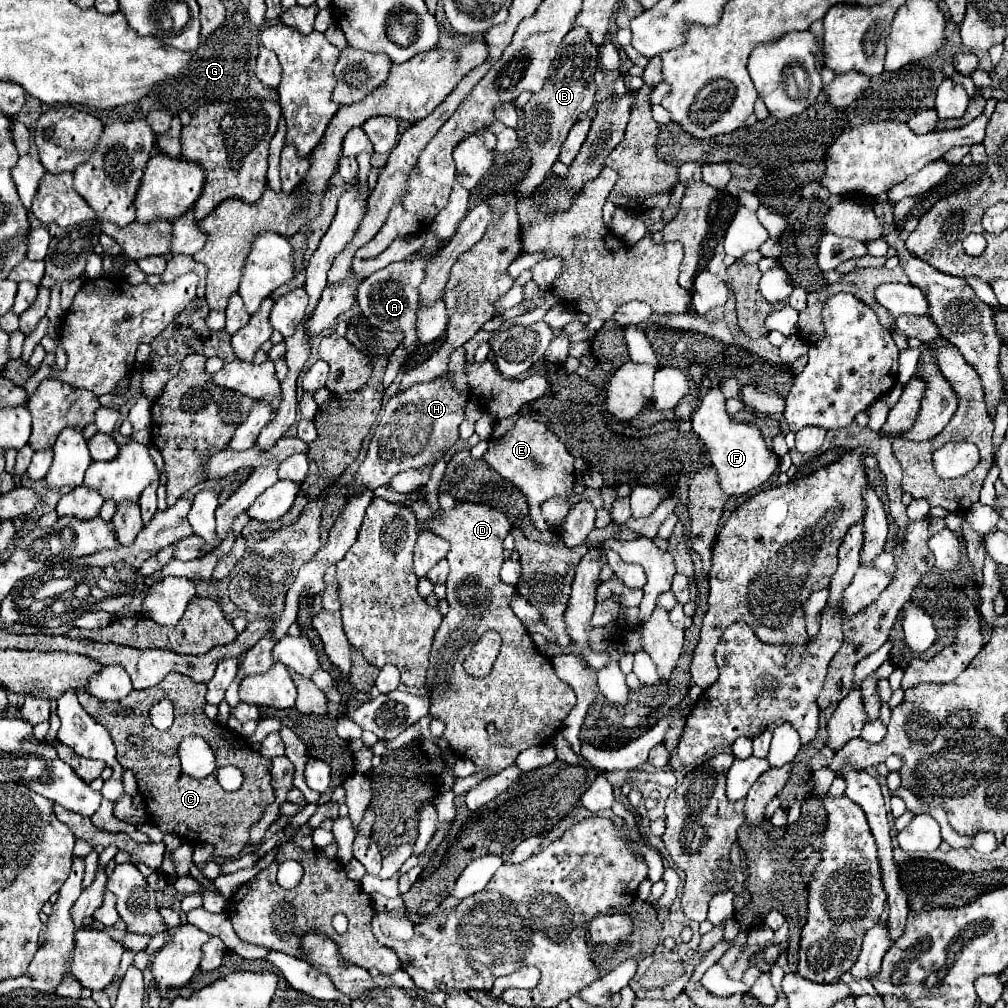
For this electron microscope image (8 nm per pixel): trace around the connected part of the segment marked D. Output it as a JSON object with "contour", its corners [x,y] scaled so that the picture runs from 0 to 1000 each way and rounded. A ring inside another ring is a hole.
{"contour":[[[453,499],[447,507],[438,507],[436,517],[422,517],[422,527],[430,527],[443,535],[447,539],[447,547],[443,549],[445,557],[445,572],[443,572],[443,598],[445,608],[441,610],[438,622],[432,628],[430,642],[426,648],[426,664],[424,664],[424,676],[422,684],[424,689],[430,693],[426,707],[441,717],[439,731],[445,737],[445,743],[459,751],[467,753],[471,757],[471,765],[485,765],[495,767],[511,757],[513,749],[529,739],[541,739],[549,733],[549,729],[555,725],[559,713],[564,709],[564,705],[570,701],[570,686],[557,676],[551,670],[547,654],[537,650],[525,632],[523,624],[515,616],[515,612],[509,608],[505,596],[509,590],[509,582],[501,580],[495,574],[495,564],[499,559],[499,535],[507,529],[507,517],[491,505],[485,505],[481,501],[471,499]],[[481,626],[493,626],[497,630],[497,646],[493,650],[491,662],[483,672],[471,674],[459,664],[459,656],[465,650],[467,642],[475,636],[475,632]],[[483,719],[491,719],[495,725],[505,727],[503,739],[491,739],[483,729]]]}

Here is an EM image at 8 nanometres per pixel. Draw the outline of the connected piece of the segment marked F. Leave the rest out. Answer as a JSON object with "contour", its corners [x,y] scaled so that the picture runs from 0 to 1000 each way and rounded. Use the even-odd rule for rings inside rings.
{"contour":[[[707,386],[699,392],[695,402],[686,412],[688,428],[698,441],[702,442],[707,463],[713,469],[713,479],[721,491],[737,491],[745,485],[755,483],[771,465],[771,451],[761,445],[753,426],[743,420],[727,418],[719,408],[719,394],[713,386]]]}

